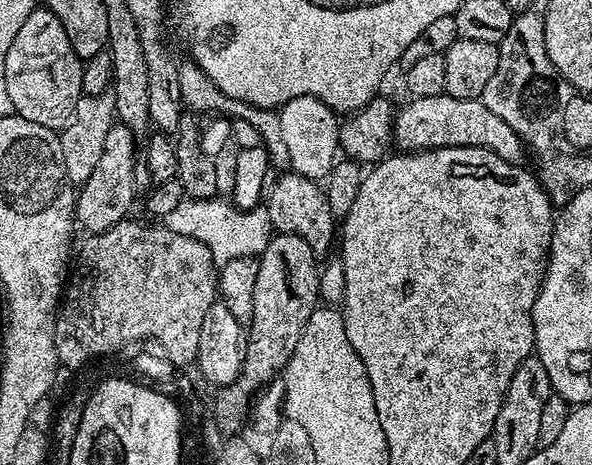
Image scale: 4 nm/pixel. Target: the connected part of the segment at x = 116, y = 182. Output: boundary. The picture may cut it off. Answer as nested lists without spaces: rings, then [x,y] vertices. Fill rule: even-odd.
[[[114,123],[111,131],[107,131],[107,139],[103,142],[103,155],[99,155],[99,163],[95,163],[95,171],[91,171],[91,179],[80,186],[75,197],[75,221],[89,235],[107,231],[113,225],[126,220],[130,216],[129,208],[135,201],[132,189],[132,167],[135,156],[133,149],[135,135],[122,123]]]

